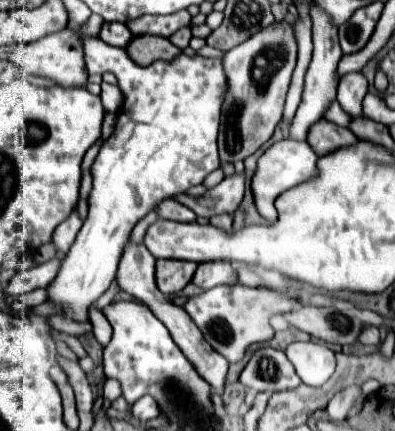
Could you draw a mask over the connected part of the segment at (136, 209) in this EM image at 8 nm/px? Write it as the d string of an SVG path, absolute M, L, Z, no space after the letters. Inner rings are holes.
M84 38L84 60L90 74L112 72L118 78L118 86L124 94L124 104L116 118L112 136L102 144L94 166L94 186L88 198L88 218L80 228L70 254L62 262L58 278L48 286L48 300L64 306L64 314L84 322L88 320L88 306L108 290L112 284L120 256L128 242L128 236L136 222L154 210L164 198L188 192L192 186L202 184L204 178L220 168L220 156L216 146L220 106L224 100L224 70L222 60L186 56L180 54L172 62L154 62L152 66L136 66L124 48L112 48L100 38Z

